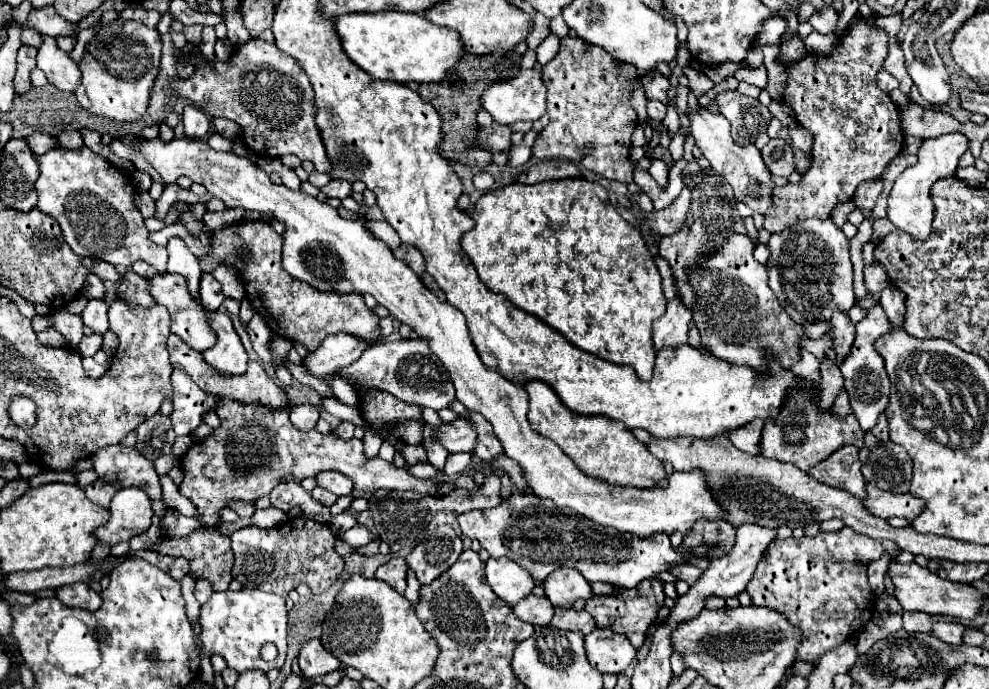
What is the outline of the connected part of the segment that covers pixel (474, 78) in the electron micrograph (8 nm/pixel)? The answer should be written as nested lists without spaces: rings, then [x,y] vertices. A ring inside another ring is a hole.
[[[496,50],[492,54],[474,56],[474,54],[462,54],[452,70],[446,72],[446,76],[440,82],[428,82],[420,84],[418,94],[430,102],[442,120],[442,146],[446,160],[456,162],[468,162],[470,166],[486,168],[492,162],[492,154],[488,150],[476,148],[476,112],[480,110],[480,96],[482,92],[494,82],[494,80],[508,80],[520,72],[520,60],[522,54],[516,50]]]

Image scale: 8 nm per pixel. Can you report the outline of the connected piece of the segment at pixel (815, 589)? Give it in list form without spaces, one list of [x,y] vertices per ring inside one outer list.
[[[850,528],[840,532],[818,532],[808,538],[774,540],[758,562],[746,590],[752,606],[764,606],[784,614],[802,632],[796,660],[816,662],[822,654],[840,646],[846,638],[860,632],[872,618],[874,594],[868,584],[866,564],[890,554],[896,558],[900,548],[888,540],[860,536]]]

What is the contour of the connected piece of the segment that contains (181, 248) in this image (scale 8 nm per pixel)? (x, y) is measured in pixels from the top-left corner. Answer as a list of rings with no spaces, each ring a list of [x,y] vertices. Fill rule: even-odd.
[[[170,238],[166,250],[168,250],[168,272],[182,274],[188,282],[188,292],[192,294],[192,298],[200,300],[198,288],[200,288],[202,270],[200,270],[196,256],[188,250],[188,246],[182,238]]]

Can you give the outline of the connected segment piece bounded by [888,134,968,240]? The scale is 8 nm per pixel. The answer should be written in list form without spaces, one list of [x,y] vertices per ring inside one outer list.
[[[946,134],[938,138],[924,140],[918,150],[918,162],[906,168],[898,178],[888,198],[888,218],[894,226],[907,232],[916,240],[924,240],[930,235],[934,216],[934,204],[930,198],[930,188],[936,180],[954,176],[960,156],[968,150],[968,140],[962,134]]]

